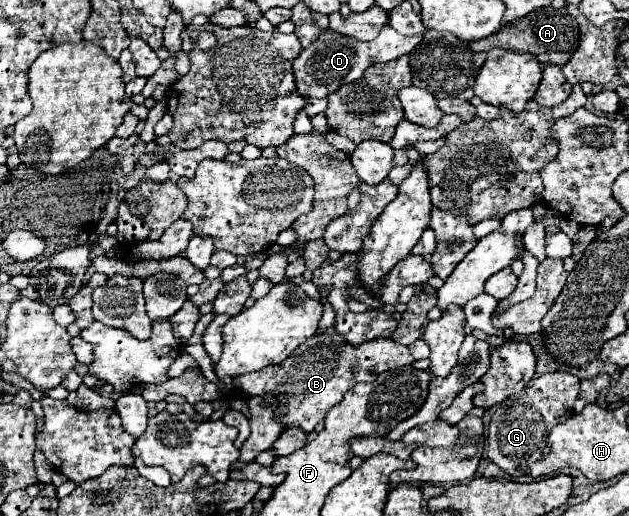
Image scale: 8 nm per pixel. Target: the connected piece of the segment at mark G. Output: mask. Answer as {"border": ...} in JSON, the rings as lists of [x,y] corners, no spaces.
{"border":[[[565,371],[545,373],[531,381],[523,393],[499,403],[489,421],[487,457],[511,477],[529,473],[529,465],[543,457],[549,431],[573,415],[573,405],[579,393],[579,379]]]}

